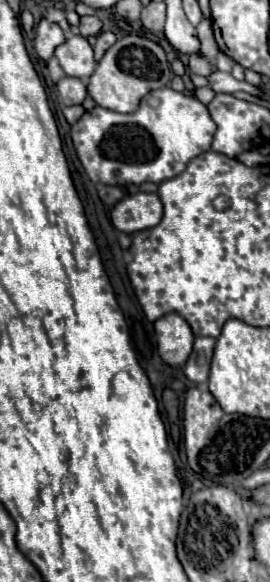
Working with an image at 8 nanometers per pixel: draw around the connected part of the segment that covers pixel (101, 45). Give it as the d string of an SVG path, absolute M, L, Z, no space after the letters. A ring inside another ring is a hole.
M104 31L98 35L98 41L94 45L94 53L96 53L96 61L100 61L100 57L106 53L108 47L112 47L116 43L116 35L112 31Z

